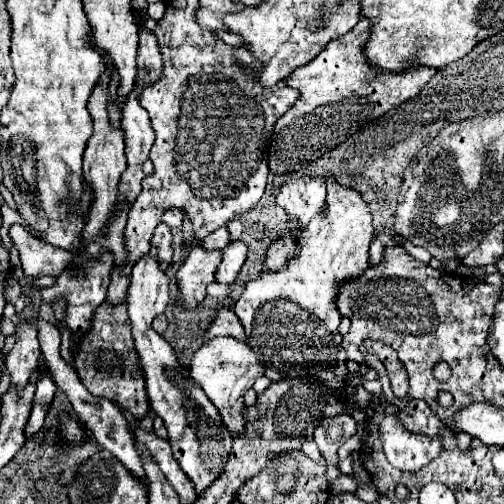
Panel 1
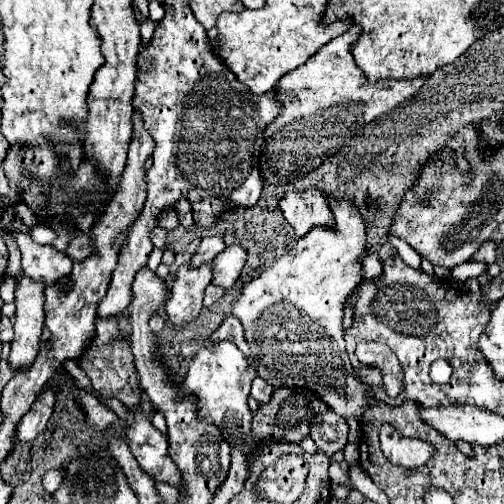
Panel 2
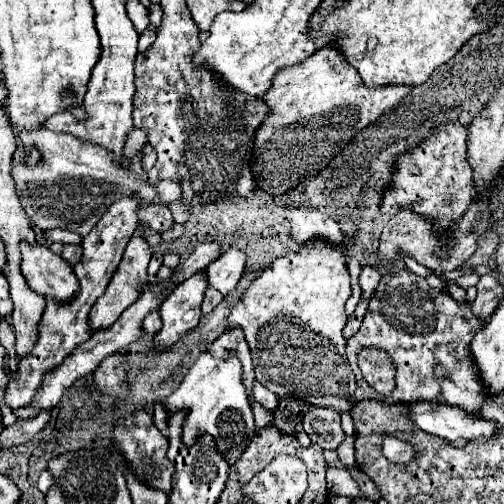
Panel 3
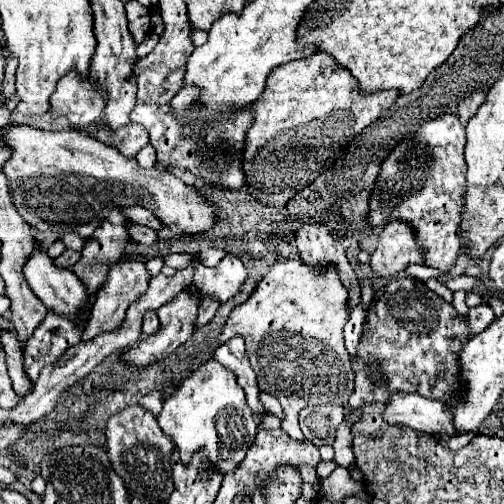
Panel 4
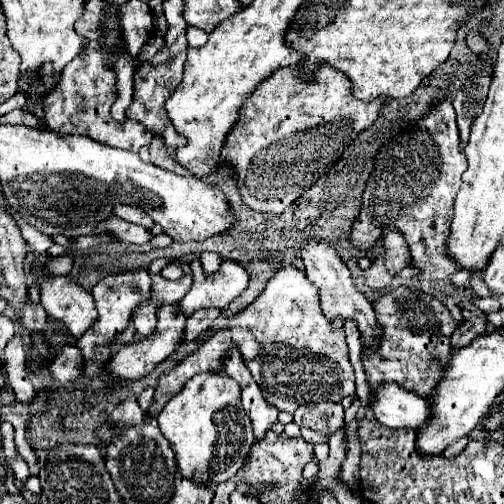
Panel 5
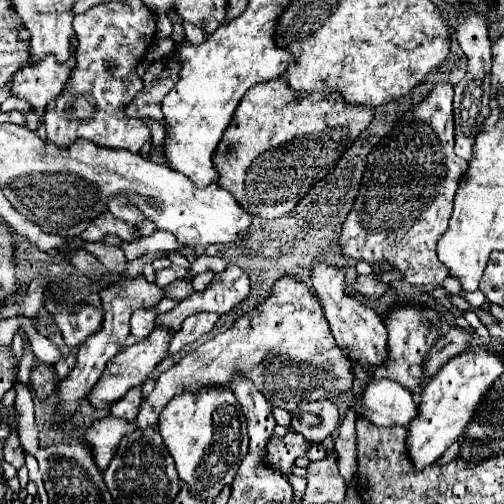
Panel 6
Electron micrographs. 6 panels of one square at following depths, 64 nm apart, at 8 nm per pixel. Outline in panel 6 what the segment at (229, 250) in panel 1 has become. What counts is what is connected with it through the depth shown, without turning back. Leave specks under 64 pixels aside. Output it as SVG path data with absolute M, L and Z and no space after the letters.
M228 264L224 272L216 274L212 284L204 292L192 292L174 310L156 318L156 324L166 324L168 328L180 328L184 318L196 312L230 312L238 302L250 294L250 278L234 264Z

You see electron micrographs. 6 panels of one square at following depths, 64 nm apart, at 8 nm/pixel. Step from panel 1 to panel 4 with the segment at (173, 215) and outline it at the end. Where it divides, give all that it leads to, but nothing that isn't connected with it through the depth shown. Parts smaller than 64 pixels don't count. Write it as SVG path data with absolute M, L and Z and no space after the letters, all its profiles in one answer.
M128 206L124 208L124 214L134 222L134 224L144 224L148 228L154 228L154 230L162 230L164 224L162 220L148 208L142 208L142 206Z

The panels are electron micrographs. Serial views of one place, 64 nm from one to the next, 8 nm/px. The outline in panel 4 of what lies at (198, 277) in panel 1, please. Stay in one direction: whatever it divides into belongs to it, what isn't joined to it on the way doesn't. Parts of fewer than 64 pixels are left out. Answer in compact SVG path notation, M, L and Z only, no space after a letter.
M188 286L184 288L180 294L176 294L168 304L160 306L156 310L158 318L160 318L160 330L152 336L148 336L146 340L140 340L132 350L124 352L122 354L122 360L132 364L132 366L148 366L148 364L154 364L158 360L164 360L166 356L170 356L182 342L186 342L192 332L194 332L194 326L196 326L196 318L198 318L198 306L200 306L200 296Z

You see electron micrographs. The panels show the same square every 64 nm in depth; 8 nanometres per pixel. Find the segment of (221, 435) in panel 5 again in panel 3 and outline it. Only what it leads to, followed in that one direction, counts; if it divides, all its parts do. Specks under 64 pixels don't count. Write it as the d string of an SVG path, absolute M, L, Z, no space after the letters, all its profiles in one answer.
M202 352L200 358L184 376L178 390L174 390L164 402L166 410L170 412L180 408L188 410L188 416L184 422L186 444L192 444L200 434L208 432L214 436L218 450L226 452L224 456L228 456L230 464L234 464L242 456L244 448L248 448L248 444L252 442L252 436L256 434L250 398L242 382L242 376L244 376L244 370L236 352L228 352L226 358L214 358L210 352Z

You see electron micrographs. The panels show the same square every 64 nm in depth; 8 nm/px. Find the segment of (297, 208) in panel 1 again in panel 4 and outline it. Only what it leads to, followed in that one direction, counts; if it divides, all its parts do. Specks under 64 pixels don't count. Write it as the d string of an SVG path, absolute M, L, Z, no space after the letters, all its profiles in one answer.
M302 224L296 230L296 248L300 250L300 258L310 266L324 266L324 264L336 264L340 270L340 280L348 288L348 304L354 308L360 302L360 284L356 280L354 268L350 266L342 240L338 234L332 232L332 228L326 228L324 224Z

